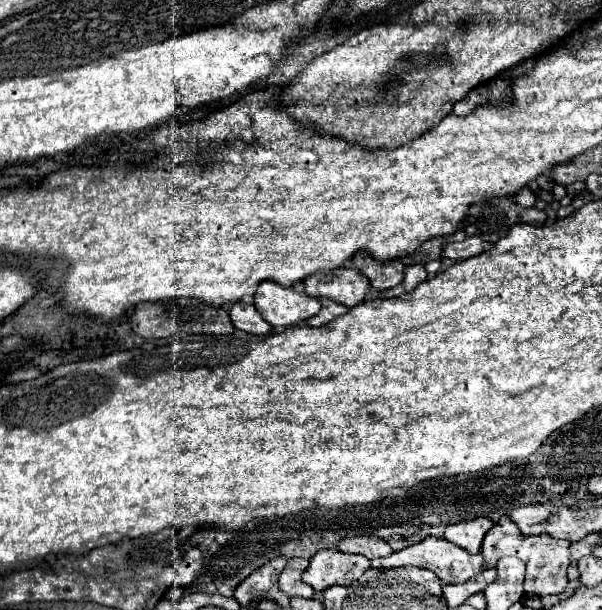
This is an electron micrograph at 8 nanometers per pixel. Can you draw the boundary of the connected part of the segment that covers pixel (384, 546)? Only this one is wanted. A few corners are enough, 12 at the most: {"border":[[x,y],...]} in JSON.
{"border":[[377,536],[343,538],[339,550],[369,560],[393,554]]}

